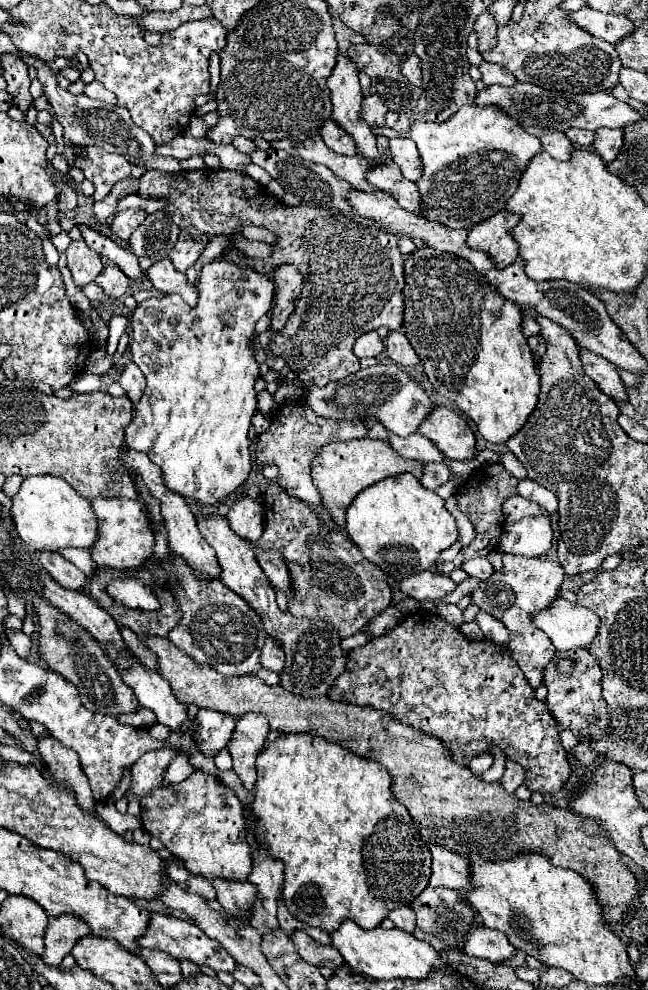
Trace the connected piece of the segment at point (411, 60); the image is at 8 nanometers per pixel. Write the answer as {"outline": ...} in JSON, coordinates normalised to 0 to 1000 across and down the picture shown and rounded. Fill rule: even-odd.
{"outline":[[[630,55],[620,65],[617,65],[617,73],[639,85],[639,87],[648,87],[648,81],[651,81],[651,75],[648,75],[648,59],[642,55]]]}

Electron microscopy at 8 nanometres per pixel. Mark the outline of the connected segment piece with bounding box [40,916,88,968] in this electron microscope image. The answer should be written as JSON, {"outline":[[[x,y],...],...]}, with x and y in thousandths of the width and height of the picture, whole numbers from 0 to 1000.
{"outline":[[[93,925],[93,929],[77,929],[68,939],[68,964],[62,966],[68,974],[90,978],[96,968],[111,962],[123,947],[136,945],[136,933],[123,933],[117,925]]]}

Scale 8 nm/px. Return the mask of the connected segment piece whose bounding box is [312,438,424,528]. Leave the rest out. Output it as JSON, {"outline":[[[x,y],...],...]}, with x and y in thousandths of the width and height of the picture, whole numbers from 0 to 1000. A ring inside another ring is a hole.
{"outline":[[[556,442],[556,444],[540,444],[540,446],[512,446],[494,453],[494,457],[481,465],[481,487],[491,493],[497,501],[497,511],[503,513],[509,525],[522,531],[531,533],[531,523],[534,515],[543,509],[543,505],[568,491],[608,481],[633,477],[642,483],[651,481],[654,471],[639,465],[620,463],[611,455],[602,453],[599,446],[590,444],[571,444],[571,442]]]}

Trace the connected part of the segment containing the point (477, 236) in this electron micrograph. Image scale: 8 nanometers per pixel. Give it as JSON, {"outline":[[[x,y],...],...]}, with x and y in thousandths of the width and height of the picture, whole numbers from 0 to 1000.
{"outline":[[[775,212],[728,230],[719,240],[719,246],[731,253],[750,255],[765,267],[765,271],[781,271],[799,259],[796,242],[790,242],[790,238],[784,236],[796,228],[796,224],[796,218]]]}

